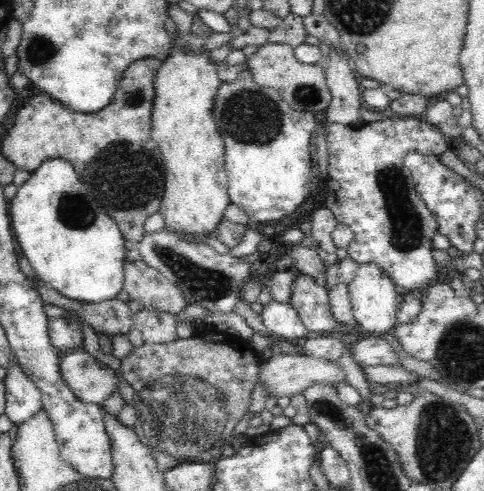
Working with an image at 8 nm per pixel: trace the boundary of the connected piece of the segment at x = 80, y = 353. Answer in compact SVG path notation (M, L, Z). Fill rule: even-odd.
M74 349L63 353L60 376L81 401L100 405L118 390L118 371L98 361L87 351Z

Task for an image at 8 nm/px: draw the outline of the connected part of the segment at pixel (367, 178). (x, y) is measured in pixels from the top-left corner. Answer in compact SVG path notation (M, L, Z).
M392 116L389 119L364 123L359 127L354 127L354 125L345 125L332 123L327 128L327 133L325 134L327 151L329 154L329 163L326 166L327 177L328 180L325 181L327 193L326 198L329 203L325 205L325 208L330 209L338 224L344 224L352 230L354 234L354 238L352 238L352 242L350 242L350 246L348 246L348 257L353 261L356 261L358 265L360 264L376 264L383 269L383 272L390 276L390 278L395 282L400 291L410 290L422 290L422 288L426 288L428 284L438 280L439 278L445 277L442 270L439 269L440 265L433 260L432 252L433 252L433 237L438 233L437 221L436 218L432 215L432 212L428 209L428 206L421 200L420 194L417 192L415 188L415 183L413 182L413 177L411 176L410 170L404 166L404 157L411 153L412 151L424 154L424 155L432 155L439 157L440 154L444 154L450 147L453 145L452 141L446 138L444 134L442 134L433 124L428 123L426 120L422 118L416 117L408 117L405 119L396 119Z

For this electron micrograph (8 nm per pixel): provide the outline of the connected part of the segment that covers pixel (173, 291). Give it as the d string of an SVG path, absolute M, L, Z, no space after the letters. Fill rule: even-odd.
M142 260L125 262L123 291L130 295L131 300L138 300L144 307L172 315L182 313L188 306L182 291L159 270Z

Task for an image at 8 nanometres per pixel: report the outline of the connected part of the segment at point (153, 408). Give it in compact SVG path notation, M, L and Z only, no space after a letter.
M197 327L197 333L190 338L165 343L144 341L121 359L121 374L134 388L136 434L150 449L158 469L163 473L184 463L208 464L220 459L221 450L229 443L228 437L233 434L234 426L250 408L250 394L258 382L262 357L252 342L240 337L237 332L211 332Z

